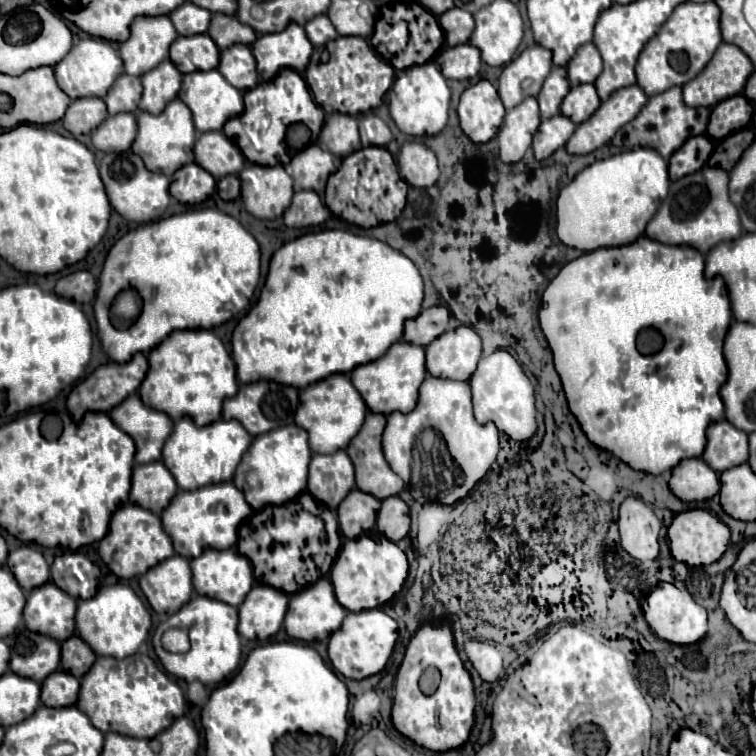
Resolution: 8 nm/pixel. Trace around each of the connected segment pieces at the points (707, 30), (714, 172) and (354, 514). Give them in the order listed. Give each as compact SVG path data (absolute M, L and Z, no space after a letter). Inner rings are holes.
M685 1L681 3L667 23L659 29L659 35L647 43L647 47L639 55L639 63L635 67L637 73L637 85L647 95L657 95L667 91L675 85L685 85L691 81L713 57L715 49L721 43L721 31L719 31L719 7L715 1L709 3L693 3Z
M703 167L697 173L673 181L667 199L661 203L655 219L647 225L647 237L667 245L689 245L703 253L721 241L737 239L743 229L737 207L729 199L727 183L729 175L721 167Z
M353 489L337 509L341 533L347 539L357 539L359 535L371 531L375 525L379 507L381 507L379 499L375 499L373 495L367 495L359 489Z

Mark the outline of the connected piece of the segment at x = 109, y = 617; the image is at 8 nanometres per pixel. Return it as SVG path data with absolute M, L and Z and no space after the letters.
M121 583L105 585L97 591L95 597L87 601L79 601L75 621L81 639L89 643L89 647L97 655L109 655L115 659L125 659L135 655L151 631L151 615L147 607L131 587Z

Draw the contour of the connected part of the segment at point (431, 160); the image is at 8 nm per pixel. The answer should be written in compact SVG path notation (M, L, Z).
M405 143L397 157L397 167L411 187L431 187L439 179L437 157L423 143Z

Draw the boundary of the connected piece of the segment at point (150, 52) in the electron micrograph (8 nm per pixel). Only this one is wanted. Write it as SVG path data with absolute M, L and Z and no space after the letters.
M159 15L155 19L135 19L131 25L131 37L123 41L119 49L125 73L141 77L143 73L155 69L169 57L169 47L175 39L177 31L167 15Z

